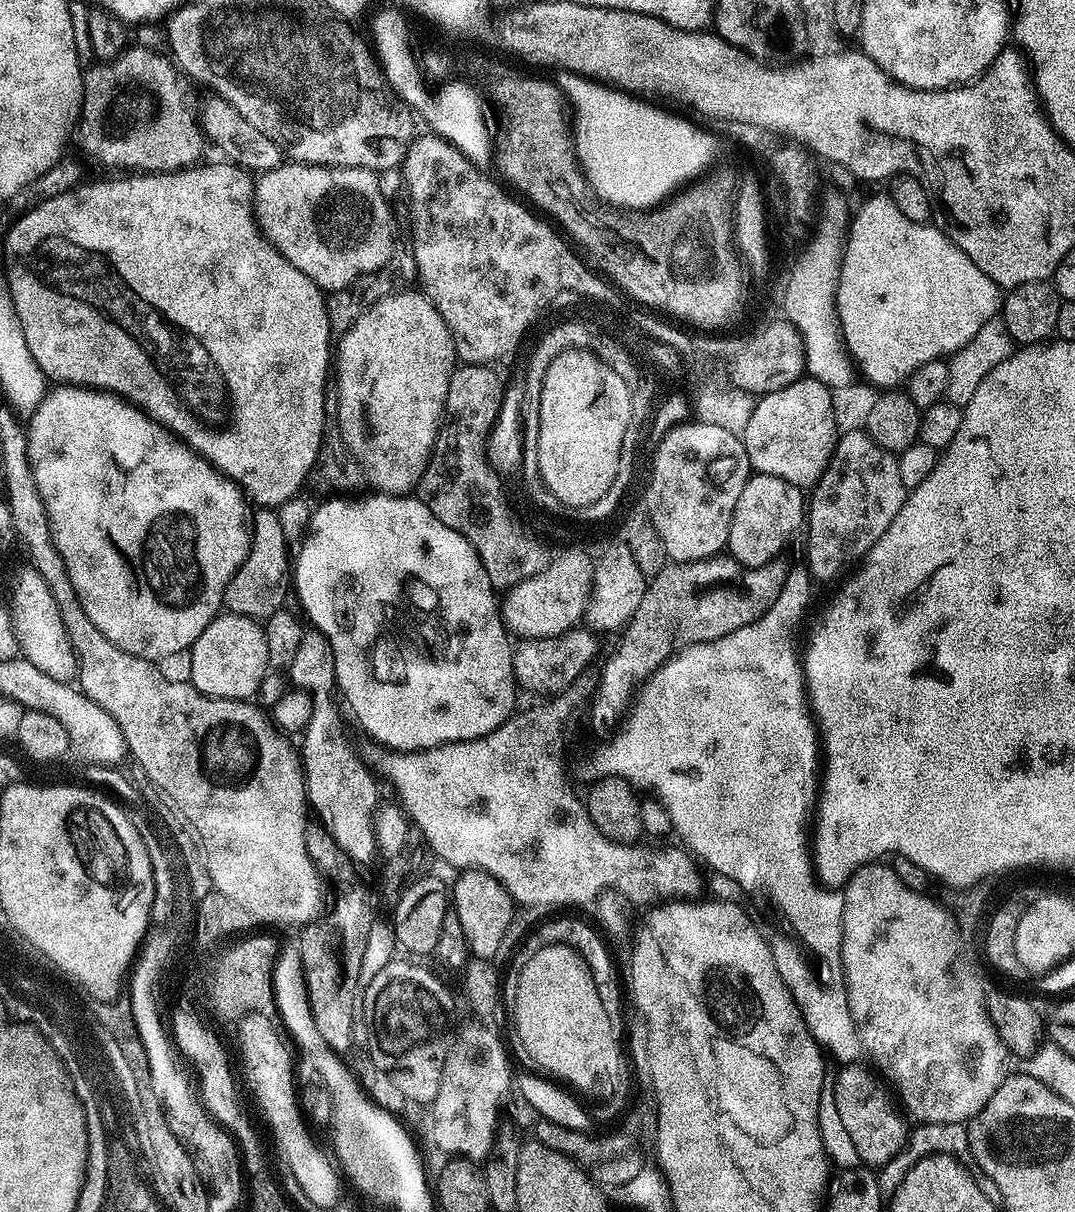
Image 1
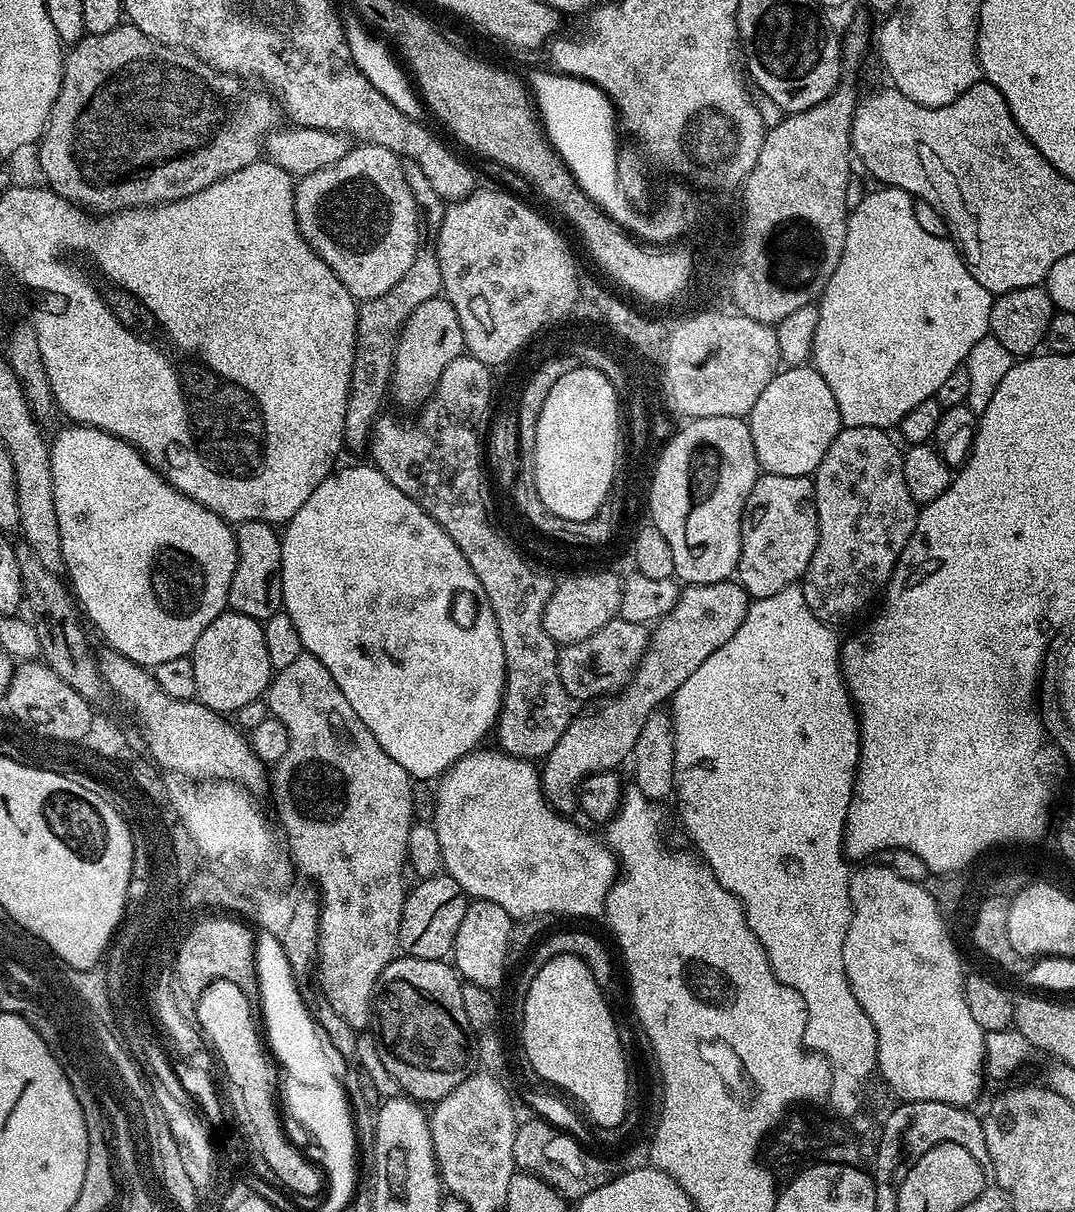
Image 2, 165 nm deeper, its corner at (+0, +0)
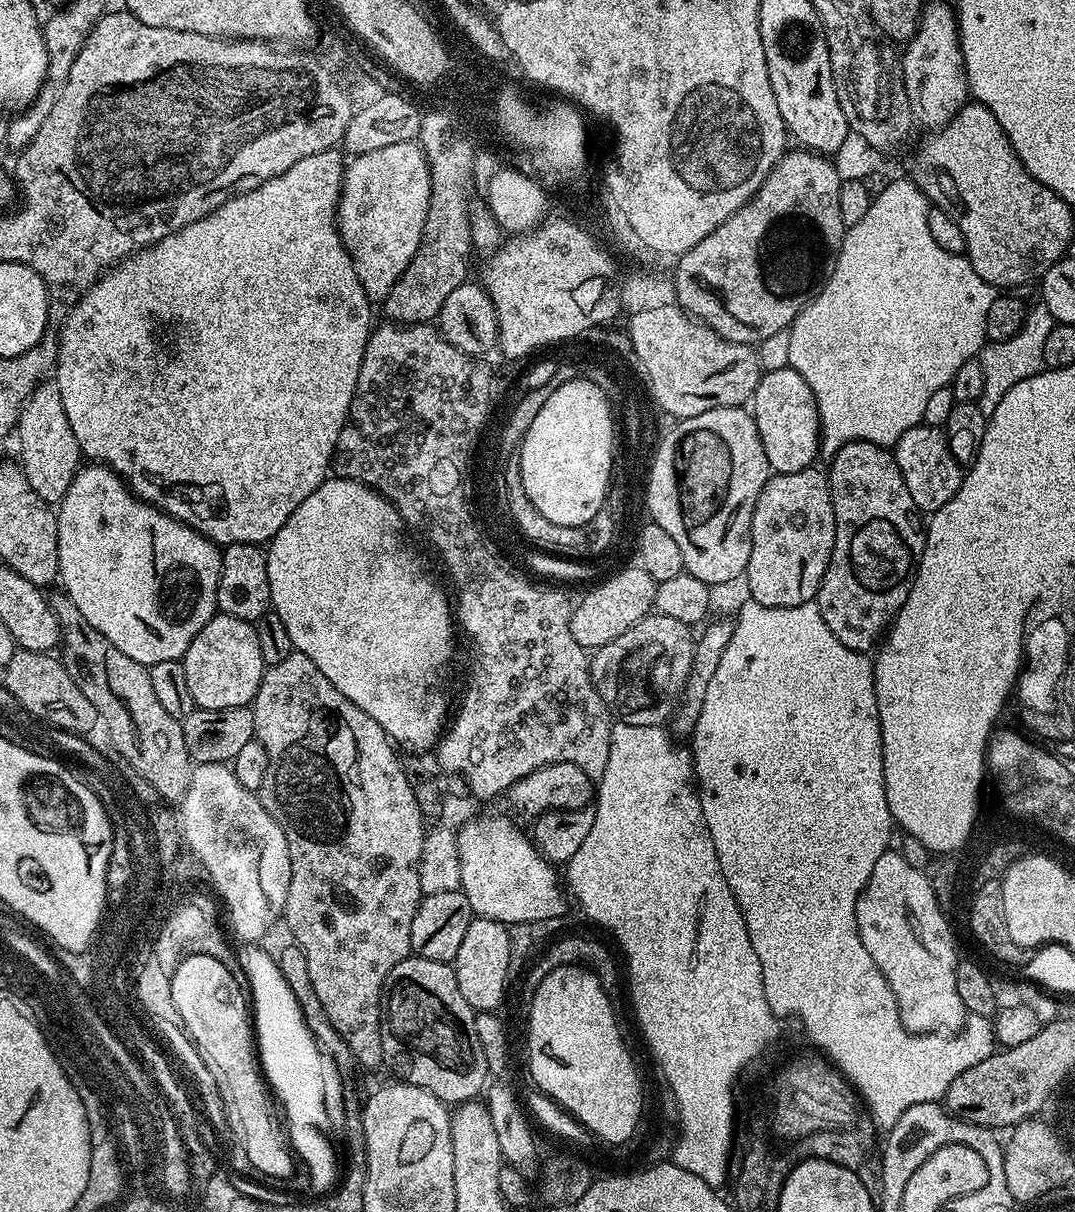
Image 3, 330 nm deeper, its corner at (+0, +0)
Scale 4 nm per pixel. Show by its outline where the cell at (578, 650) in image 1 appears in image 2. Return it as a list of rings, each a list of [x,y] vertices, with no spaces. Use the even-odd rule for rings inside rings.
[[[617,618],[606,622],[606,626],[590,634],[590,638],[582,638],[582,642],[563,645],[556,657],[562,686],[576,702],[592,699],[595,701],[597,698],[619,692],[630,683],[640,659],[644,657],[644,651],[648,648],[649,639],[650,632],[645,625]]]

